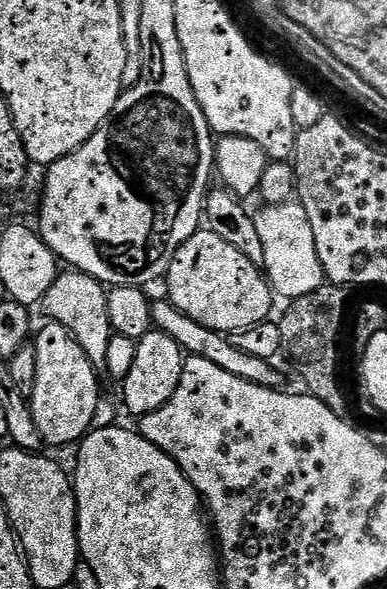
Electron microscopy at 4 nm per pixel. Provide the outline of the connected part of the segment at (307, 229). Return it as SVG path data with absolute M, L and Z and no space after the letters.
M297 202L269 204L254 213L257 235L265 250L261 268L276 297L284 296L290 302L313 294L325 282L321 258L317 258L317 242L313 242L313 226L309 226L309 214Z

